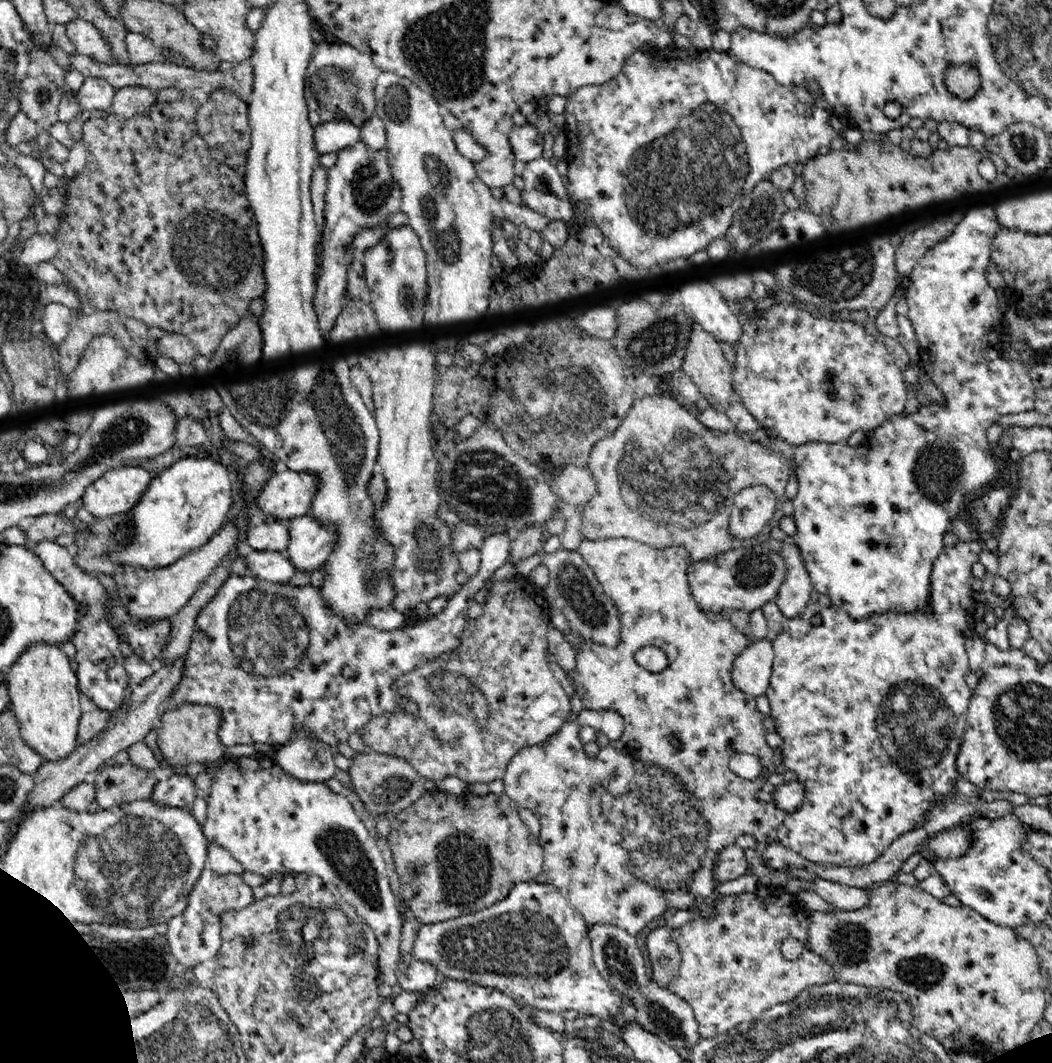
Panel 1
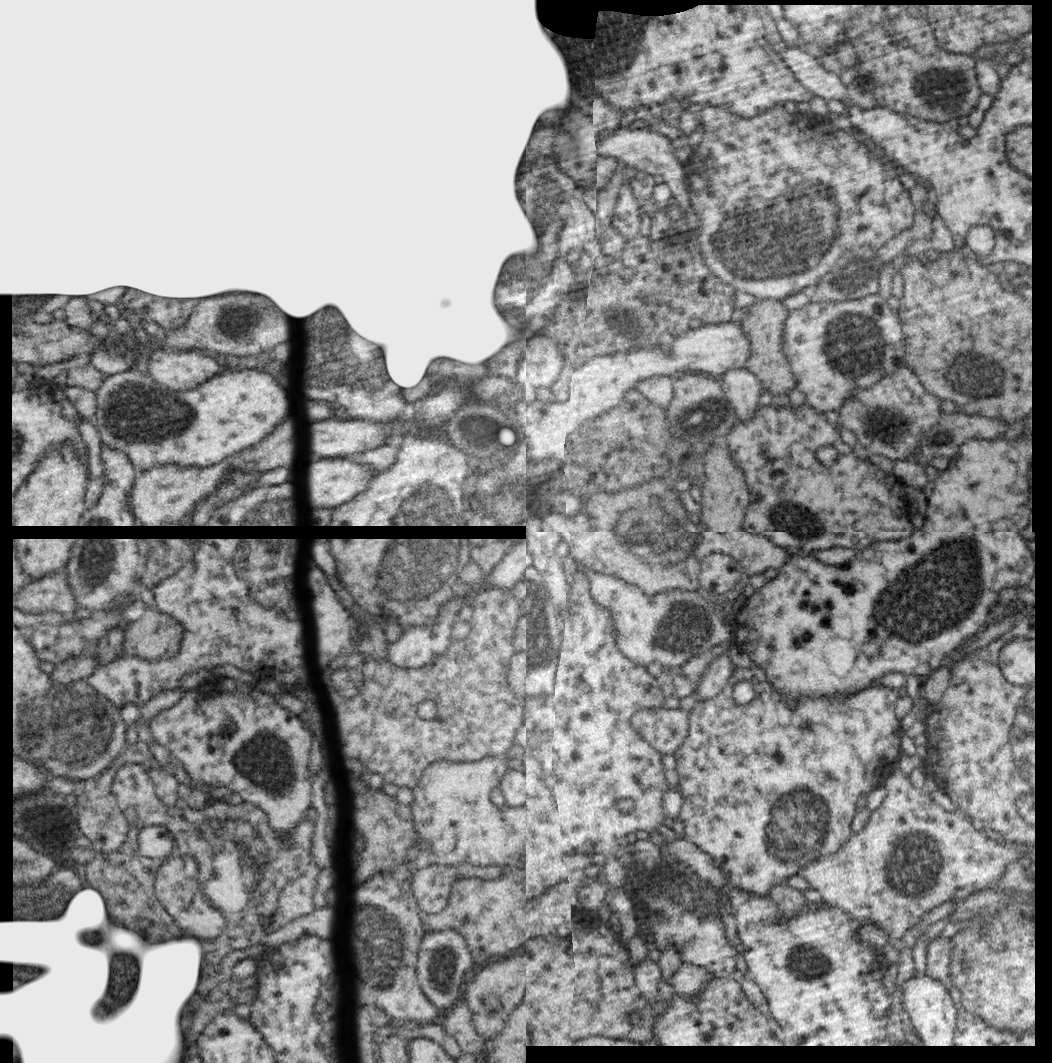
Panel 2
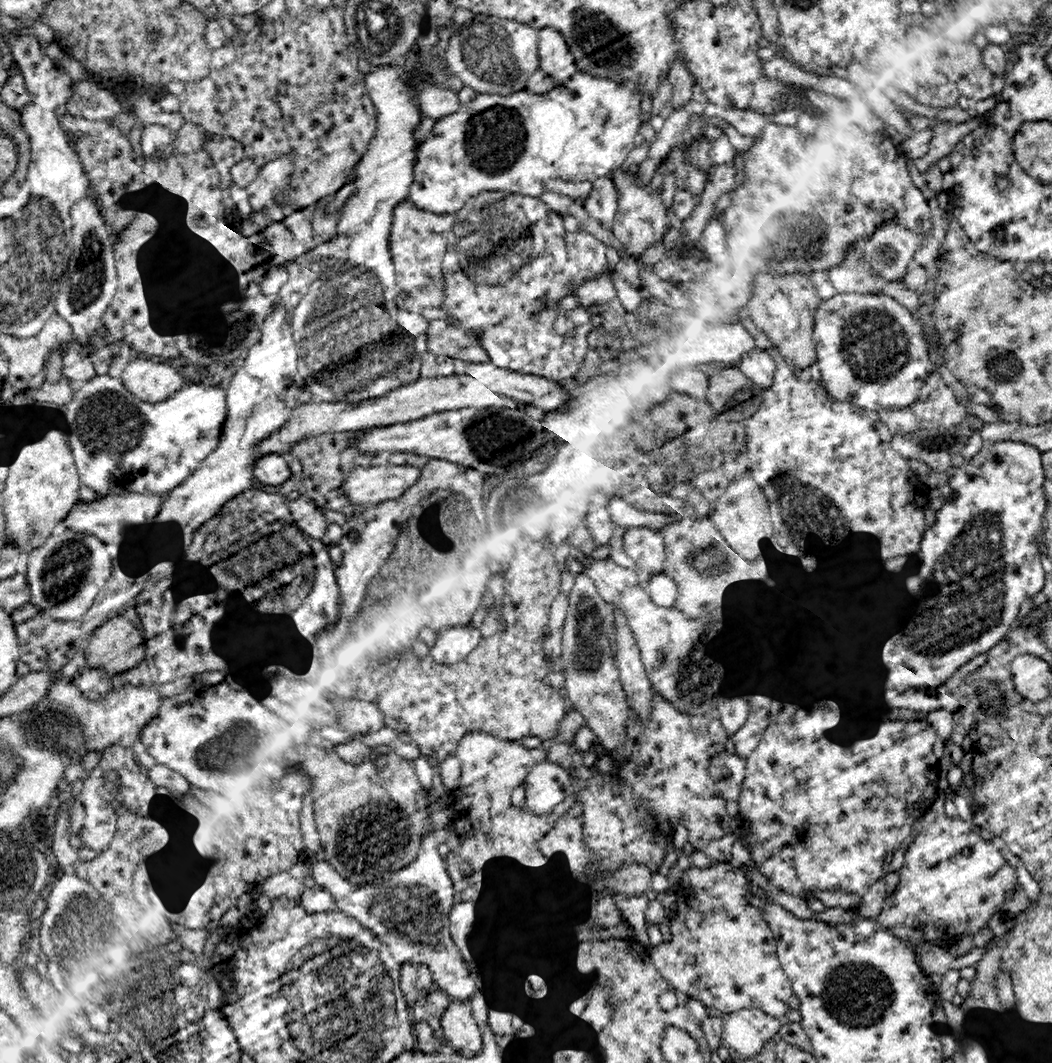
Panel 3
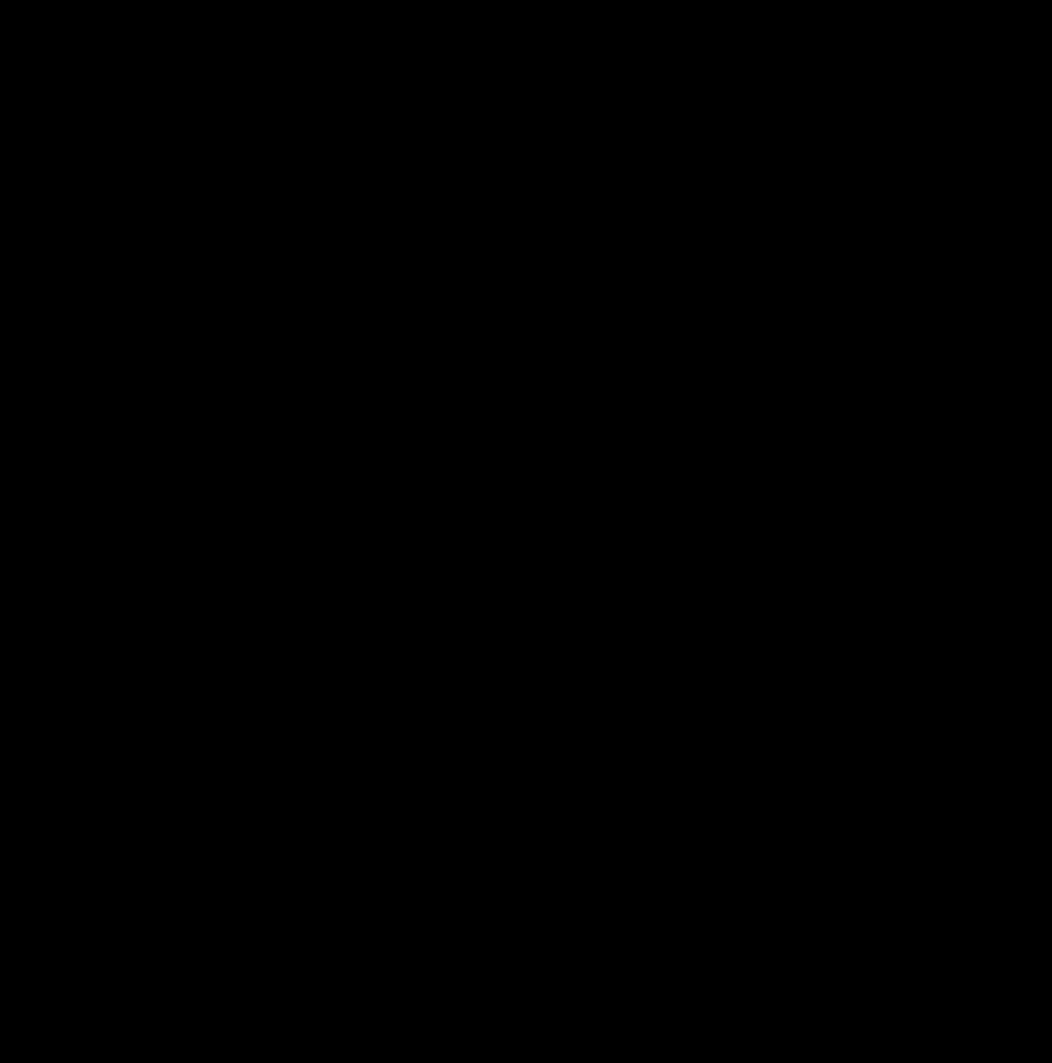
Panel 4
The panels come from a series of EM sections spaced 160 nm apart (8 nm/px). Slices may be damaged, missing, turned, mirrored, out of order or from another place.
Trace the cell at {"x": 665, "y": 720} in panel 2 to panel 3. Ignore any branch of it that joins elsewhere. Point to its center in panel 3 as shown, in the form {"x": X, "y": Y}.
{"x": 727, "y": 770}

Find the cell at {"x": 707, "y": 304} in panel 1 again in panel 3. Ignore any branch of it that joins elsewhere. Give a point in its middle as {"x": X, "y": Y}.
{"x": 759, "y": 366}

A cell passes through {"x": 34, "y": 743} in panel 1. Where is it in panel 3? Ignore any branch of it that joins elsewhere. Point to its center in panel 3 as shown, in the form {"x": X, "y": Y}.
{"x": 43, "y": 485}

